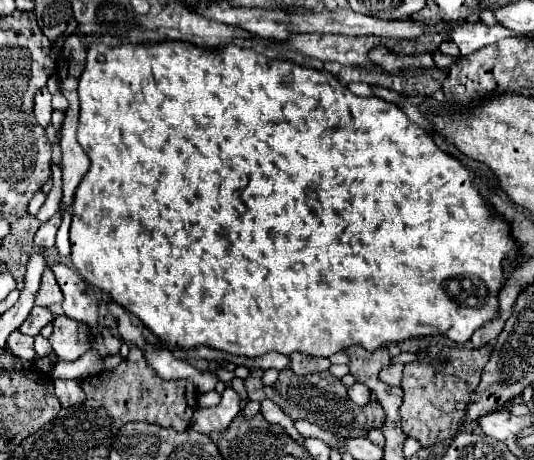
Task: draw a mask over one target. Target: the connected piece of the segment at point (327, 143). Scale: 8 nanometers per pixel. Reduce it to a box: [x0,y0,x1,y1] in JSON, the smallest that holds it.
[70,41,516,357]

